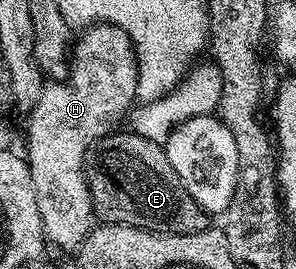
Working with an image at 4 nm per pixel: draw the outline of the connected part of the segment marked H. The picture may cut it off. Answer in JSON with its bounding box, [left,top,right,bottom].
[26,23,139,253]

